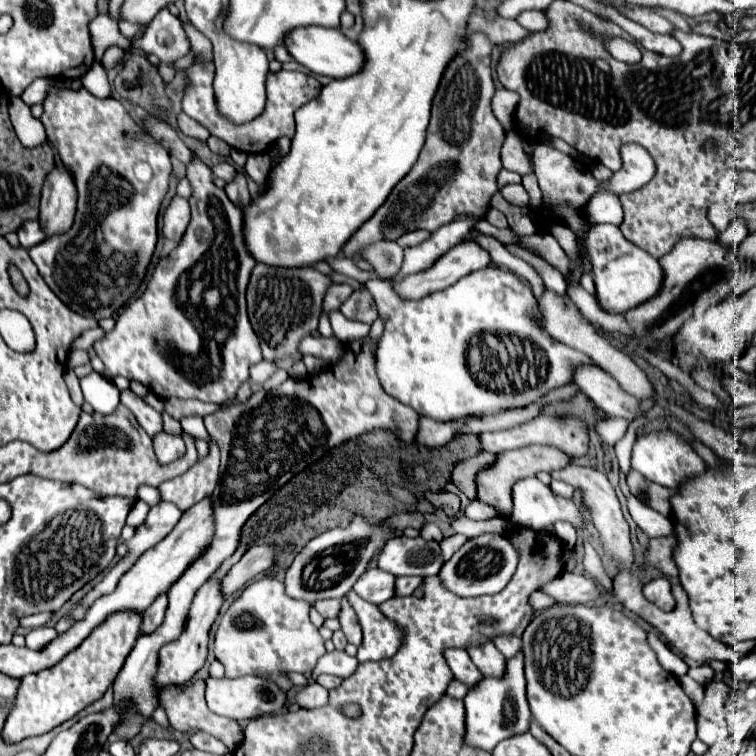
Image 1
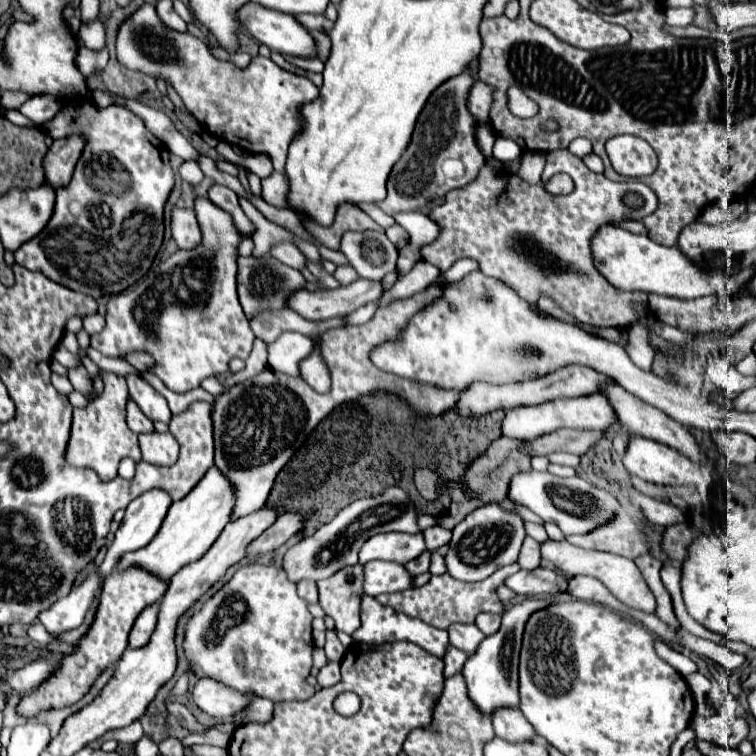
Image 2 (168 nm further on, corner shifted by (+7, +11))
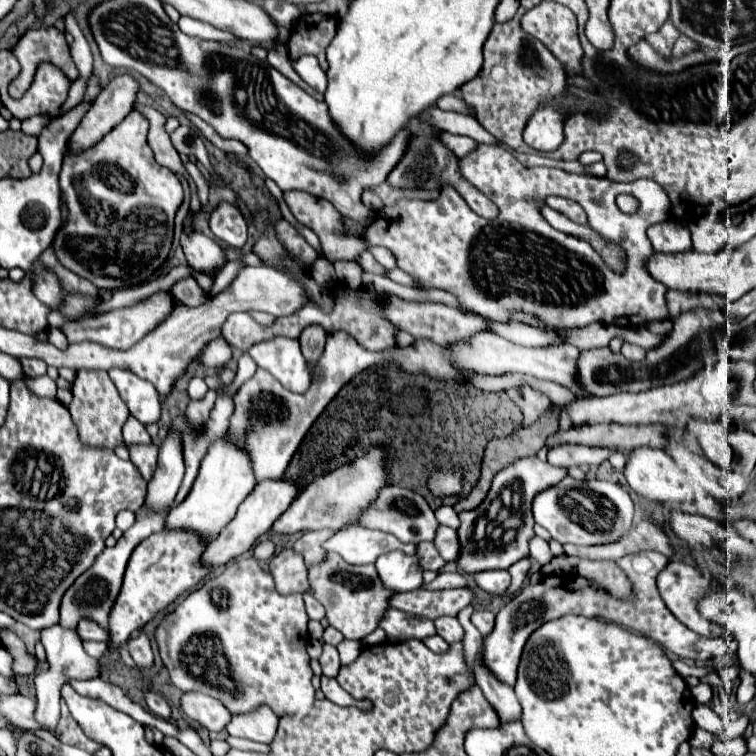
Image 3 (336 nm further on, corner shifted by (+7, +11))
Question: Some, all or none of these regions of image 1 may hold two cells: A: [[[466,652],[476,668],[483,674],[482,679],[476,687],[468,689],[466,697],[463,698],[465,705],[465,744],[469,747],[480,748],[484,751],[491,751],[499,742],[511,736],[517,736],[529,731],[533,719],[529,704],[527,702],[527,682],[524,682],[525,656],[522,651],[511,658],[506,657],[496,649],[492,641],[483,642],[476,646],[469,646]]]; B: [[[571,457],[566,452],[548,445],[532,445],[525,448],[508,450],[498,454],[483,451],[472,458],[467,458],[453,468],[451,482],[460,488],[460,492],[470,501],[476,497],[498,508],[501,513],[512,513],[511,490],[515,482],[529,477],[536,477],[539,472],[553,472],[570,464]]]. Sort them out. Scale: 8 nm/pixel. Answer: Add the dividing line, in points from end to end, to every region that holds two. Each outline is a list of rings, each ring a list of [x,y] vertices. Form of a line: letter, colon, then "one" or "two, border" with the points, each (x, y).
A: two, border (507, 659), (501, 676), (482, 675)
B: two, border (497, 454), (495, 460), (476, 475), (477, 496)

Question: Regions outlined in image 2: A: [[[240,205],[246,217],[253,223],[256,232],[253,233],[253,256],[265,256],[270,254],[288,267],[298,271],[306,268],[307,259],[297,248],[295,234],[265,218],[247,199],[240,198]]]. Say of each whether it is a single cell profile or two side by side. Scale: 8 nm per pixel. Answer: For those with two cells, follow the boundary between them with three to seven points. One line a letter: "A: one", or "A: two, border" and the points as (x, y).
A: two, border (293, 243), (285, 240), (278, 242), (268, 251), (269, 253)

